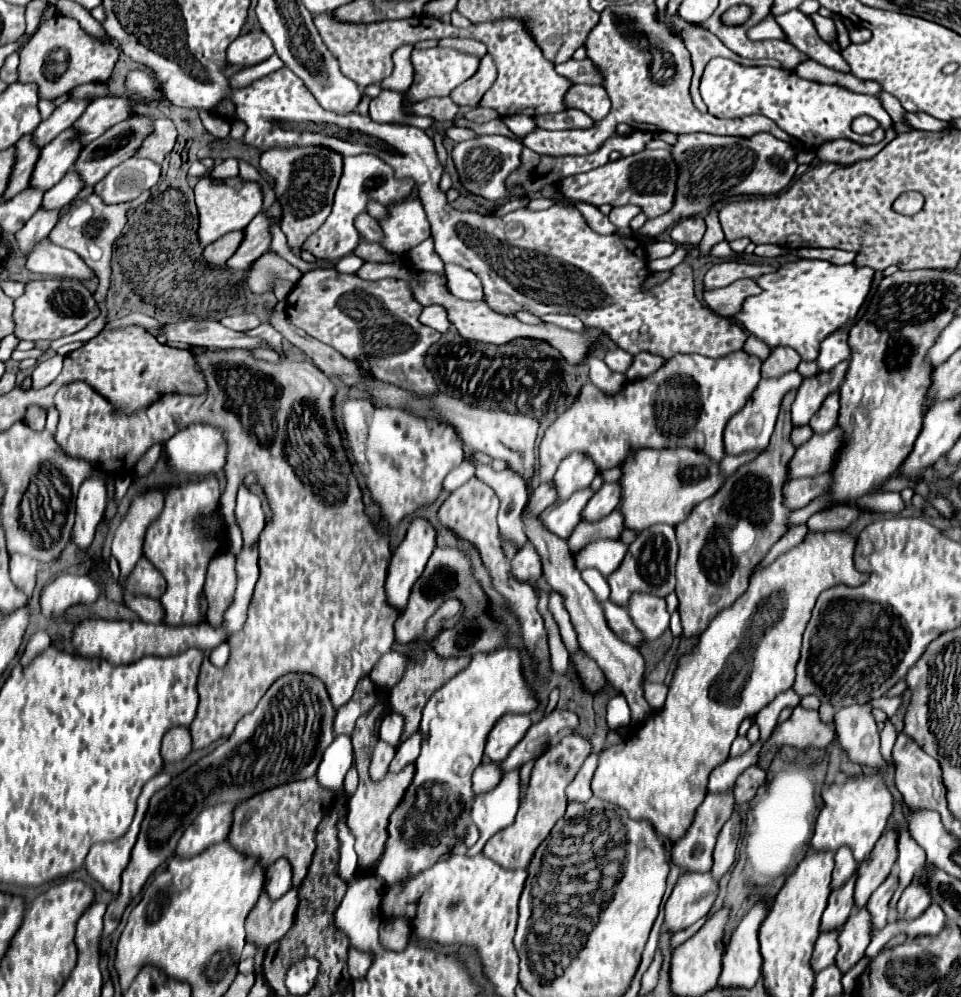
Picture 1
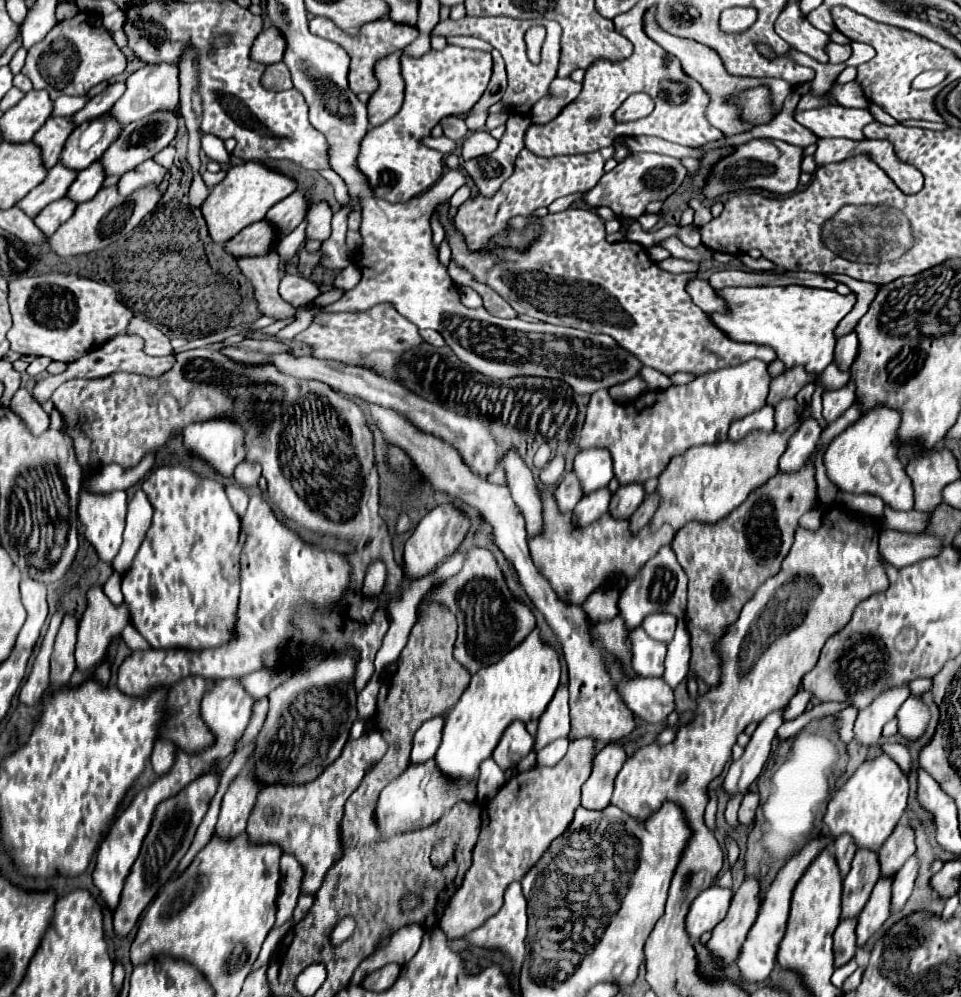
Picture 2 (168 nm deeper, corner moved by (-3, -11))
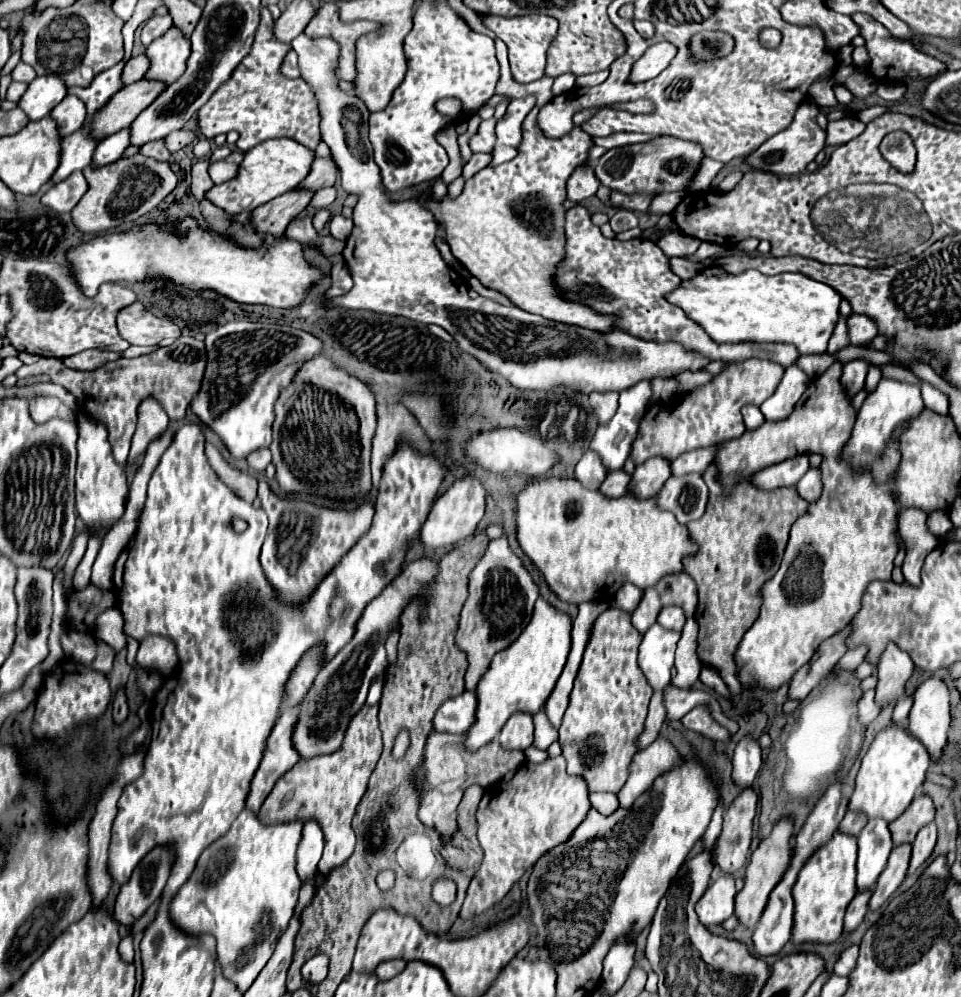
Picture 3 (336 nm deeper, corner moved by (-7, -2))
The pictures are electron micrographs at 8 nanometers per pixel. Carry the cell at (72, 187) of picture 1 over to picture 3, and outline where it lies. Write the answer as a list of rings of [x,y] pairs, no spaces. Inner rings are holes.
[[[123,128],[123,130],[115,132],[115,134],[111,134],[99,142],[91,164],[95,164],[95,166],[111,164],[123,156],[127,146],[129,146],[129,128]]]

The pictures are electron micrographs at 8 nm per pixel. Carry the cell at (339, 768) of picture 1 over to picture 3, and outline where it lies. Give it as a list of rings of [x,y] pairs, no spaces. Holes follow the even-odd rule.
[[[382,672],[371,684],[366,704],[369,706],[371,704],[376,704],[378,701],[380,701],[383,691],[383,685],[385,682],[385,672]]]

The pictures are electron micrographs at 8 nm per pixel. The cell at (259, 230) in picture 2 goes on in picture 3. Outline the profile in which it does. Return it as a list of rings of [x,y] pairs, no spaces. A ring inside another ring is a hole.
[[[305,188],[289,190],[289,194],[277,196],[269,204],[263,204],[263,206],[255,208],[251,212],[253,224],[263,234],[283,236],[289,222],[309,206],[313,194],[315,194],[313,190],[305,190]]]

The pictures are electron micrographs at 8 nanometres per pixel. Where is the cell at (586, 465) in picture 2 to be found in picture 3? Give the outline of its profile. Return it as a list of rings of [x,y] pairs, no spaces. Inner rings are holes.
[[[639,382],[637,386],[631,386],[629,390],[621,392],[617,414],[605,426],[599,426],[599,430],[597,430],[597,434],[595,434],[593,442],[591,442],[591,448],[595,452],[599,452],[599,456],[603,458],[603,464],[607,466],[607,470],[623,468],[625,460],[629,458],[633,438],[637,438],[637,426],[639,426],[641,418],[645,416],[645,410],[649,406],[653,406],[653,404],[655,404],[655,398],[653,398],[653,390],[651,390],[649,382]]]

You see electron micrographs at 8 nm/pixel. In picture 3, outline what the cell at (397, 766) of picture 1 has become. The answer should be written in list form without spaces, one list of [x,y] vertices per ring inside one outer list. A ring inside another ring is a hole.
[[[463,692],[457,698],[447,700],[435,714],[433,726],[437,732],[451,732],[451,734],[465,734],[469,726],[473,726],[473,718],[477,712],[477,694]]]

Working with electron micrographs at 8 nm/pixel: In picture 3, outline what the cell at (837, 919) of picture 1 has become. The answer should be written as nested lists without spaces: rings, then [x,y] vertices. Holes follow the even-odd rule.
[[[871,818],[859,834],[859,856],[857,856],[857,888],[871,888],[883,872],[891,854],[891,832],[887,822]]]

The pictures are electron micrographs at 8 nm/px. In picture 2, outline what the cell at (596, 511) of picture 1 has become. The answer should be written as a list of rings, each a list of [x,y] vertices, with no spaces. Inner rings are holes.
[[[639,483],[621,485],[613,493],[613,499],[609,503],[609,515],[613,515],[615,519],[629,519],[643,499],[645,499],[645,491]]]

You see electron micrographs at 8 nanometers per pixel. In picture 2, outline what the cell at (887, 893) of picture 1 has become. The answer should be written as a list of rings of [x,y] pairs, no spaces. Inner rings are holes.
[[[909,857],[909,861],[895,873],[893,877],[893,897],[891,897],[891,913],[897,913],[905,907],[911,891],[913,891],[913,883],[917,877],[917,857]]]

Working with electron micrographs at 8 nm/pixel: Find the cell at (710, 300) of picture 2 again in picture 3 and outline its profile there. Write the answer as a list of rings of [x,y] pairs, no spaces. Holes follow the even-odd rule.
[[[669,258],[669,266],[681,280],[689,280],[699,270],[703,270],[703,264],[695,264],[695,262],[689,262],[685,258]]]

